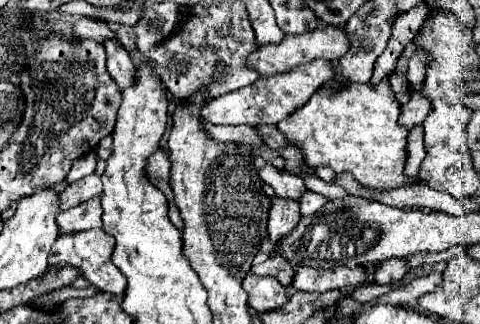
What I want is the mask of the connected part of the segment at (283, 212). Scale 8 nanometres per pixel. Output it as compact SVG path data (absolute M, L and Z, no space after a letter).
M273 199L269 213L269 241L271 245L279 243L285 235L289 235L299 223L299 203L291 199Z

